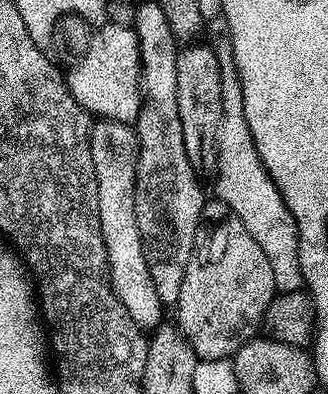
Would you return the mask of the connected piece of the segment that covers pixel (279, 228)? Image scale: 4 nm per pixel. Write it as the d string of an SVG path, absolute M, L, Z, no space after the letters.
M230 43L218 45L219 65L221 66L221 102L223 103L223 121L219 135L217 150L217 166L213 173L218 199L228 204L241 218L241 223L249 234L261 246L265 258L269 258L269 266L273 270L273 282L279 292L297 292L304 287L299 261L299 231L295 225L289 206L285 206L283 196L277 190L273 178L265 170L261 158L255 149L255 143L249 130L249 122L245 122L243 109L243 87L235 69L235 59L231 53Z

